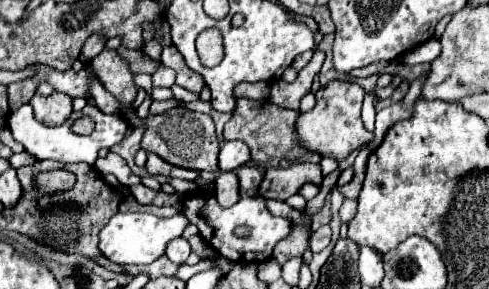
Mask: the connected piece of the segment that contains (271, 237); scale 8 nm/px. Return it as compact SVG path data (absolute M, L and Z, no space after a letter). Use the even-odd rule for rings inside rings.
M242 167L238 171L240 179L240 195L242 199L228 209L222 209L216 203L214 191L210 189L210 181L198 177L198 191L194 195L184 195L182 201L182 213L190 219L200 229L200 235L204 237L206 243L210 243L220 255L236 261L236 263L256 263L256 261L268 261L272 257L272 251L278 241L290 235L292 223L284 217L276 217L268 213L264 199L258 195L258 181L262 181L262 171L256 167ZM252 199L252 201L248 201ZM236 227L246 227L248 235L236 235Z

